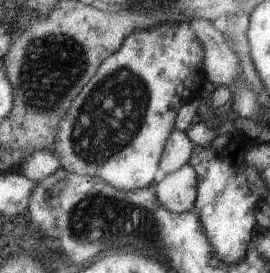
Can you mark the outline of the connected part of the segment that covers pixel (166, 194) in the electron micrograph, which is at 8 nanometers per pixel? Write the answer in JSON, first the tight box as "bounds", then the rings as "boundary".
{"bounds":[156,165,196,214],"boundary":[[[190,165],[178,172],[163,175],[157,182],[156,199],[167,211],[176,214],[191,212],[195,206],[196,173]]]}

